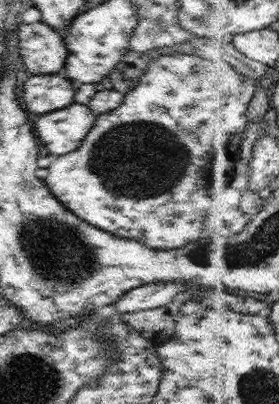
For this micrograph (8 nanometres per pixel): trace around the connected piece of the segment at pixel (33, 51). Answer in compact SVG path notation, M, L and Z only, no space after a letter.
M44 21L18 23L20 56L31 74L56 74L68 56L64 35L52 30Z

